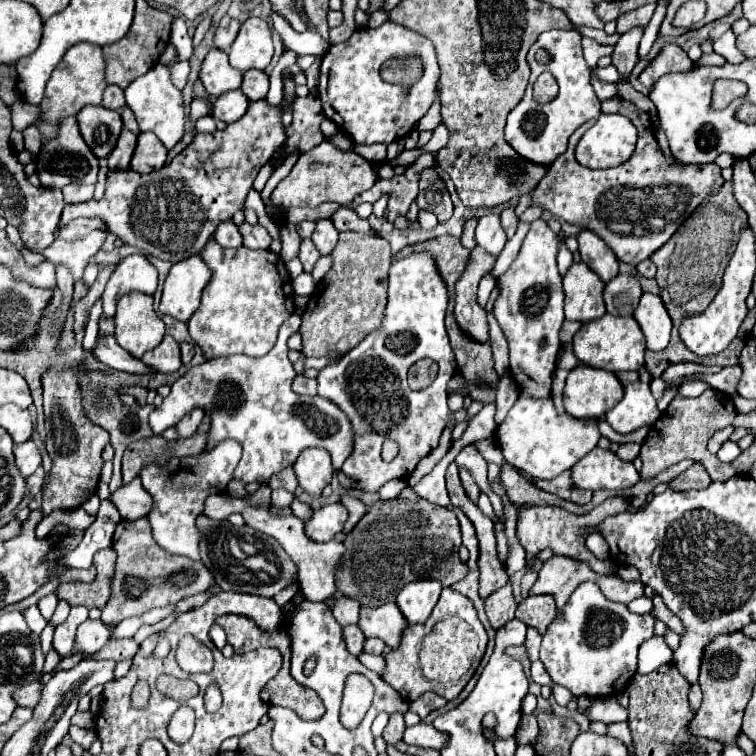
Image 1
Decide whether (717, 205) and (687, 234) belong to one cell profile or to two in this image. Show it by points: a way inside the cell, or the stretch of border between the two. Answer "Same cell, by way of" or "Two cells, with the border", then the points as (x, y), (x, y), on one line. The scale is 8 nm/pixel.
Same cell, by way of (701, 220)

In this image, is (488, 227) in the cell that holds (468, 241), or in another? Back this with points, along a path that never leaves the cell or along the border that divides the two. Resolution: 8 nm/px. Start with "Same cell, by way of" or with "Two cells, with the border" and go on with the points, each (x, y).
Two cells, with the border (477, 248), (475, 232), (478, 224), (478, 219)

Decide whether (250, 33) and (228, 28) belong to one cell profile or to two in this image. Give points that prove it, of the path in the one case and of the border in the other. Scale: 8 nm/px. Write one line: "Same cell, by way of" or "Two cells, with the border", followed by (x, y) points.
Two cells, with the border (228, 51), (231, 47), (231, 44), (233, 44), (233, 42), (235, 41), (235, 38), (237, 37), (239, 30), (241, 29), (241, 23)

